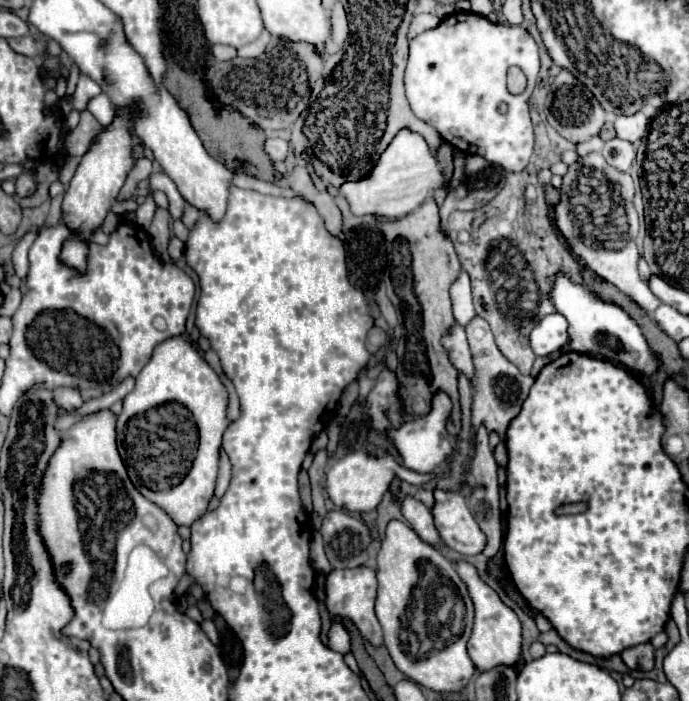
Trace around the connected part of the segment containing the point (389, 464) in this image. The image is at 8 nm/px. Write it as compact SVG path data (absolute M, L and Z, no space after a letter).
M358 450L358 452L346 454L344 458L340 458L328 470L328 474L326 474L326 490L328 490L330 500L338 508L344 508L348 512L372 512L380 504L380 500L382 500L384 492L388 490L388 486L390 486L390 482L392 482L394 476L402 478L404 482L416 484L416 486L424 486L430 480L438 478L438 474L434 474L434 472L430 472L430 474L418 474L418 472L412 472L412 470L400 466L390 454L372 456L372 454L364 452L364 450Z

